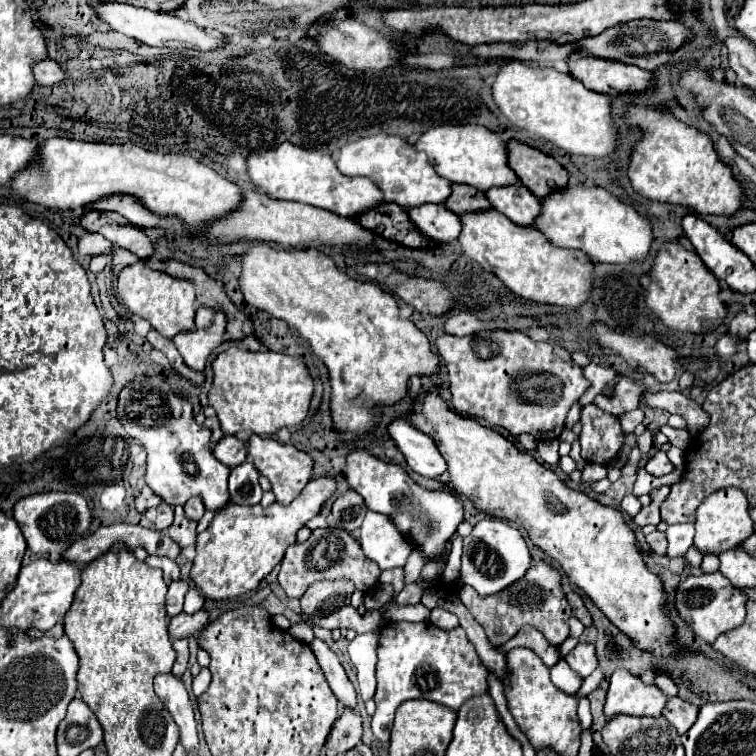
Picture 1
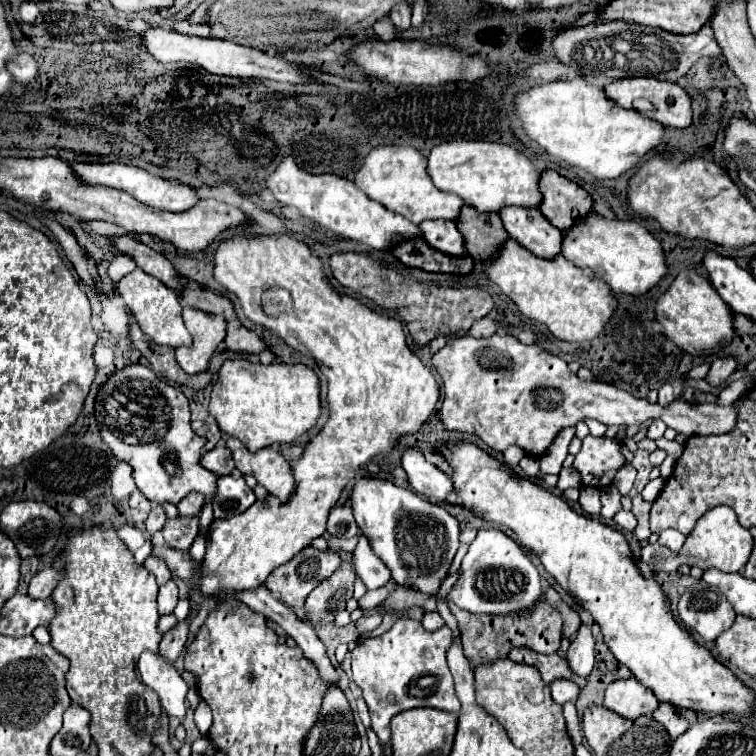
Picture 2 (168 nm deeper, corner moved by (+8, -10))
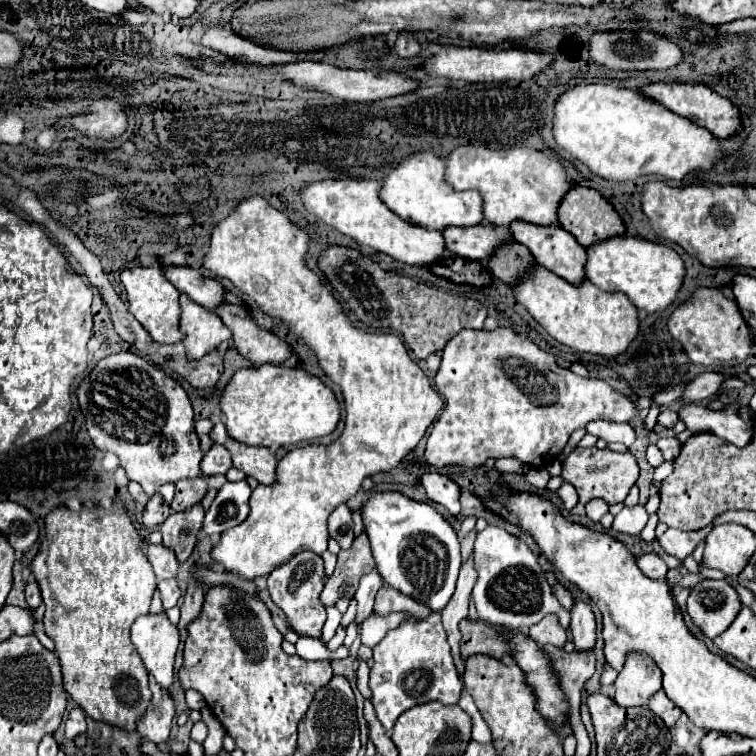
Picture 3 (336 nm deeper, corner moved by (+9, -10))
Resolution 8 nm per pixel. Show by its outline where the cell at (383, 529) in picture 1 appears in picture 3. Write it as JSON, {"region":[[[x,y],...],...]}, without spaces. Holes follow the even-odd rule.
{"region":[[[371,570],[369,574],[365,574],[359,582],[359,588],[355,592],[355,600],[357,600],[357,616],[355,622],[361,624],[371,612],[373,612],[373,604],[375,604],[375,596],[379,592],[379,588],[383,586],[383,578],[377,570]]]}

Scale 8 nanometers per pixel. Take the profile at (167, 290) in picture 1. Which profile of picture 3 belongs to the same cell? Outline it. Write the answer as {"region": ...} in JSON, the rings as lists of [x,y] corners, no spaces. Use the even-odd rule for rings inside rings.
{"region":[[[131,266],[121,272],[121,282],[127,292],[127,300],[131,306],[131,314],[141,322],[141,326],[159,342],[159,344],[175,344],[183,340],[183,334],[179,332],[179,292],[173,288],[173,284],[165,278],[163,270],[159,266],[155,268],[143,268],[143,266]]]}

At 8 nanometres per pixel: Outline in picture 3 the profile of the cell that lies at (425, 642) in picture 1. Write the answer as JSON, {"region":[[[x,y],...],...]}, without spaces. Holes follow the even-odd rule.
{"region":[[[437,612],[431,614],[425,622],[411,618],[399,628],[389,630],[389,634],[373,648],[369,688],[373,694],[371,704],[375,708],[377,720],[387,732],[391,732],[395,720],[415,704],[437,700],[445,706],[455,706],[459,702],[463,682],[459,680],[453,666],[445,630],[441,626],[441,616]]]}

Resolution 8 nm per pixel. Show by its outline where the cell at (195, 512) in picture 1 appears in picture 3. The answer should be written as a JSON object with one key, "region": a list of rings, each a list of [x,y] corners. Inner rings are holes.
{"region":[[[197,476],[197,478],[187,478],[187,480],[179,480],[175,484],[175,498],[171,502],[171,508],[175,512],[185,512],[189,510],[193,504],[199,504],[203,500],[203,496],[207,494],[207,482],[205,476]]]}

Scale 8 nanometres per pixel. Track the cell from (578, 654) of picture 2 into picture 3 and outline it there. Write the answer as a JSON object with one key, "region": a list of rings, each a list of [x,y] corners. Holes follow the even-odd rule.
{"region":[[[577,600],[571,610],[571,634],[575,650],[595,648],[595,616],[587,602]]]}

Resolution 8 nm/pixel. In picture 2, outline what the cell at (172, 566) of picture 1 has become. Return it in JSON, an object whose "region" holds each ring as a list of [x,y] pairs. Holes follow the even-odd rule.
{"region":[[[150,554],[150,556],[144,560],[144,566],[146,566],[146,570],[150,570],[150,572],[156,576],[156,580],[158,580],[160,586],[172,578],[170,568],[166,566],[166,562],[164,562],[160,556]]]}

